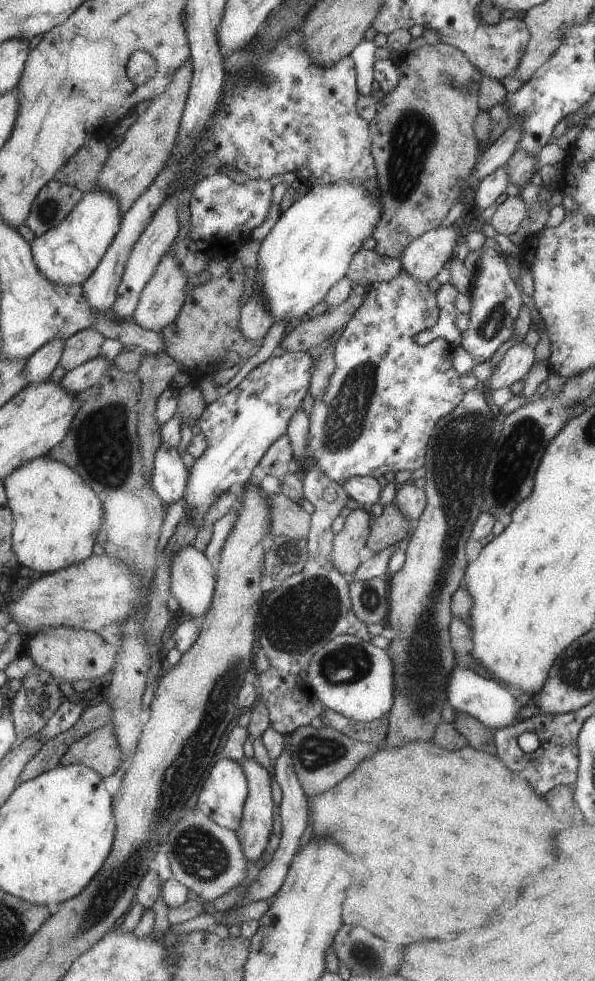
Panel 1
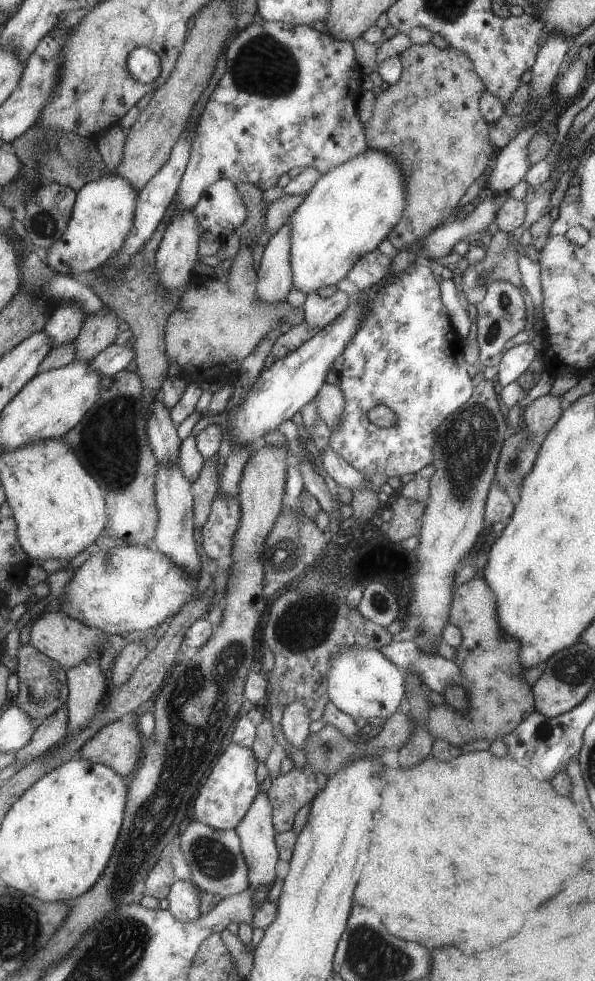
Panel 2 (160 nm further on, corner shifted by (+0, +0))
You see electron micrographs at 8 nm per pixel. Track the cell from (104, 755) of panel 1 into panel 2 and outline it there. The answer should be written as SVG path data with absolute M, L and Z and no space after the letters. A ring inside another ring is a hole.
M113 721L81 748L79 756L89 762L105 764L124 778L130 778L141 764L143 753L141 730L132 724Z

